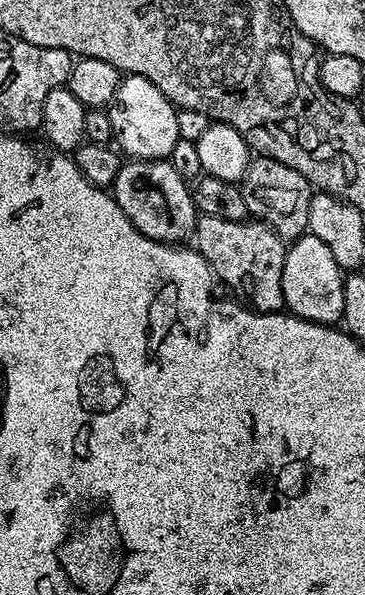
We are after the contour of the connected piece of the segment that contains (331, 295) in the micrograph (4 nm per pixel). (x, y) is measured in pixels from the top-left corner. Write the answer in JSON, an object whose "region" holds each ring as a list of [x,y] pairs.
{"region":[[[309,233],[303,235],[300,239],[294,240],[287,249],[281,273],[284,308],[307,323],[338,324],[345,309],[344,278],[345,272],[337,265],[337,261],[333,261],[329,245],[323,244],[319,238]]]}

